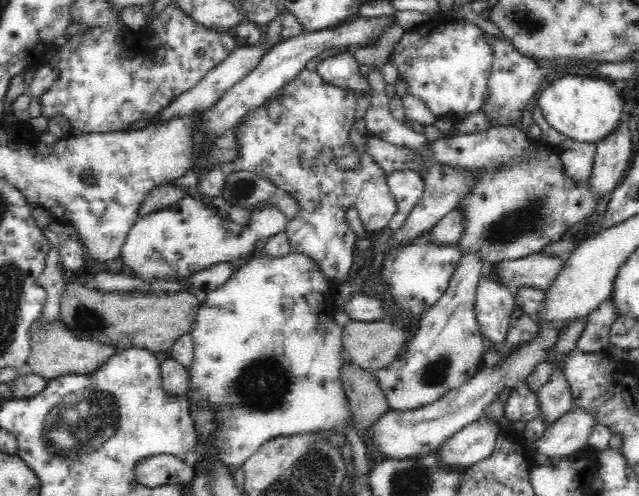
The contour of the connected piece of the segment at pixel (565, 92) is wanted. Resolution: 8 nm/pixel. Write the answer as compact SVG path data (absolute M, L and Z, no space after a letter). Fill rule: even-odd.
M562 76L554 80L538 100L544 119L552 129L564 134L566 138L580 143L596 144L622 126L623 104L617 88L604 80L580 78L580 76Z

